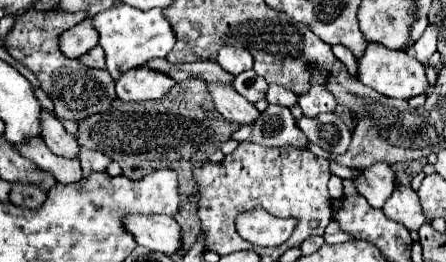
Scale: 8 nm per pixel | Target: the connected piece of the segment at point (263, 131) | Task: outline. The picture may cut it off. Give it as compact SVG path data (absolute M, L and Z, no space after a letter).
M270 105L256 125L244 125L240 127L232 139L236 141L250 141L264 147L304 147L308 141L304 133L298 129L290 109L284 109L280 105Z

